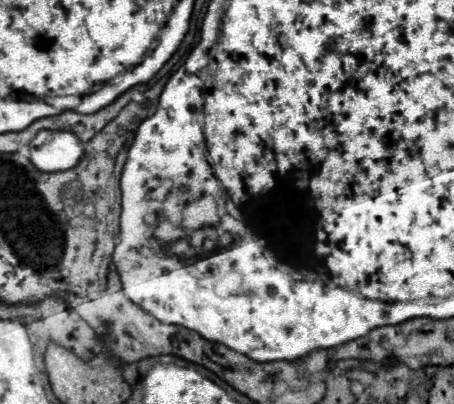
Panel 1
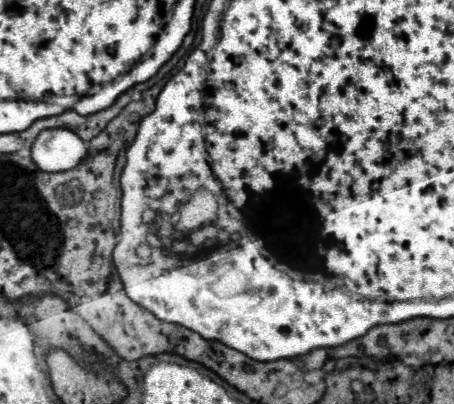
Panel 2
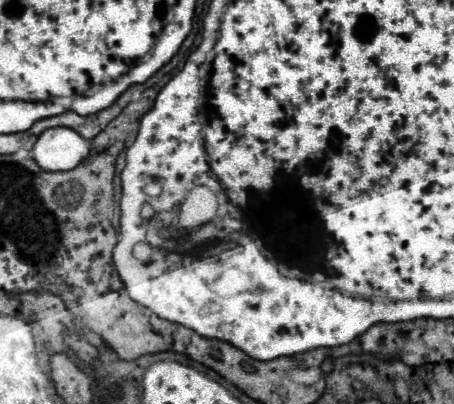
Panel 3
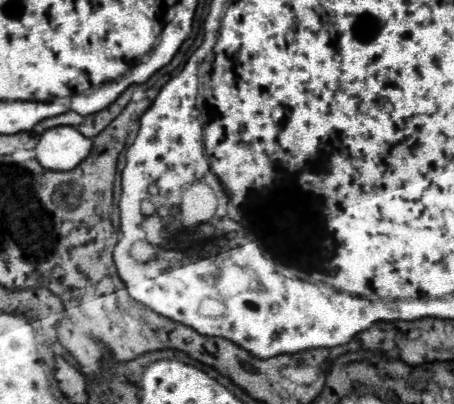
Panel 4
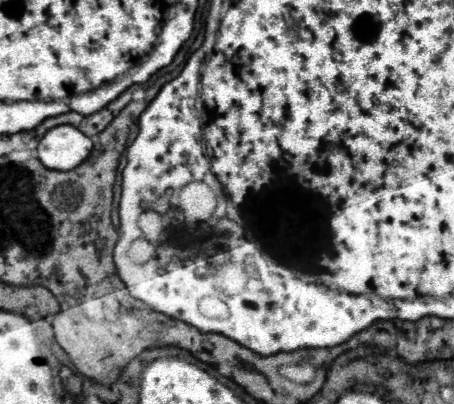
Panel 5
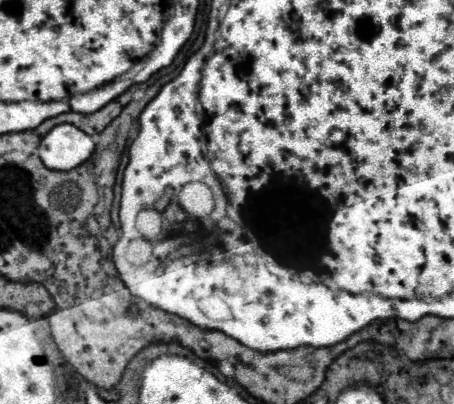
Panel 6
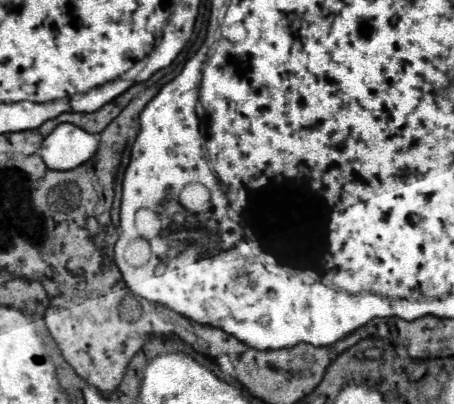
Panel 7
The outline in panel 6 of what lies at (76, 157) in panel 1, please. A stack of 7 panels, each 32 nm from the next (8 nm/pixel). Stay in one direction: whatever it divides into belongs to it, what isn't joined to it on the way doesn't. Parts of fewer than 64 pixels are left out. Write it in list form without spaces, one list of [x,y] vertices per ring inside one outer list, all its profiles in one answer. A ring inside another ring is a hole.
[[[72,124],[52,128],[38,146],[38,156],[50,170],[72,170],[86,162],[96,148],[96,140]]]

